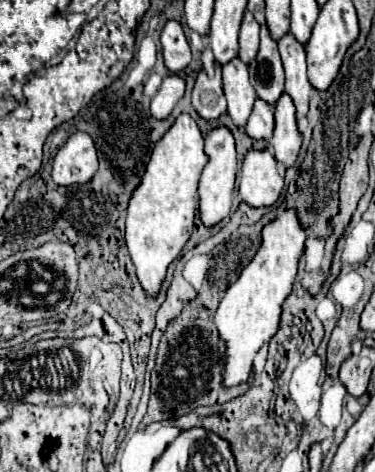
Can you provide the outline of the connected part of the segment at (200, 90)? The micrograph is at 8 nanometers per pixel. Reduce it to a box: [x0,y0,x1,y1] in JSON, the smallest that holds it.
[191,62,227,120]

